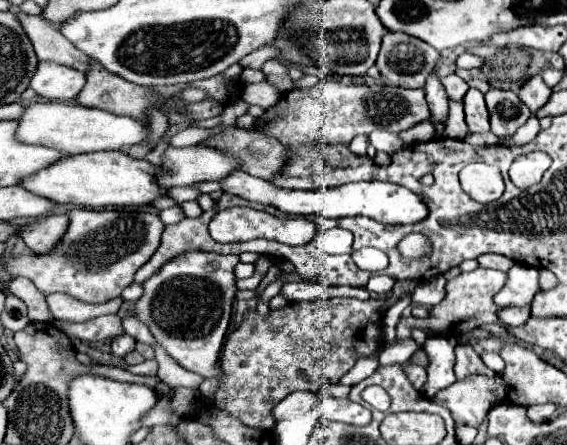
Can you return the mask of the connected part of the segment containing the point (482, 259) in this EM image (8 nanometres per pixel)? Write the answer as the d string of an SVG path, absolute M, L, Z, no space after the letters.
M482 254L476 260L482 268L501 270L501 272L507 272L511 266L511 258L500 254Z

